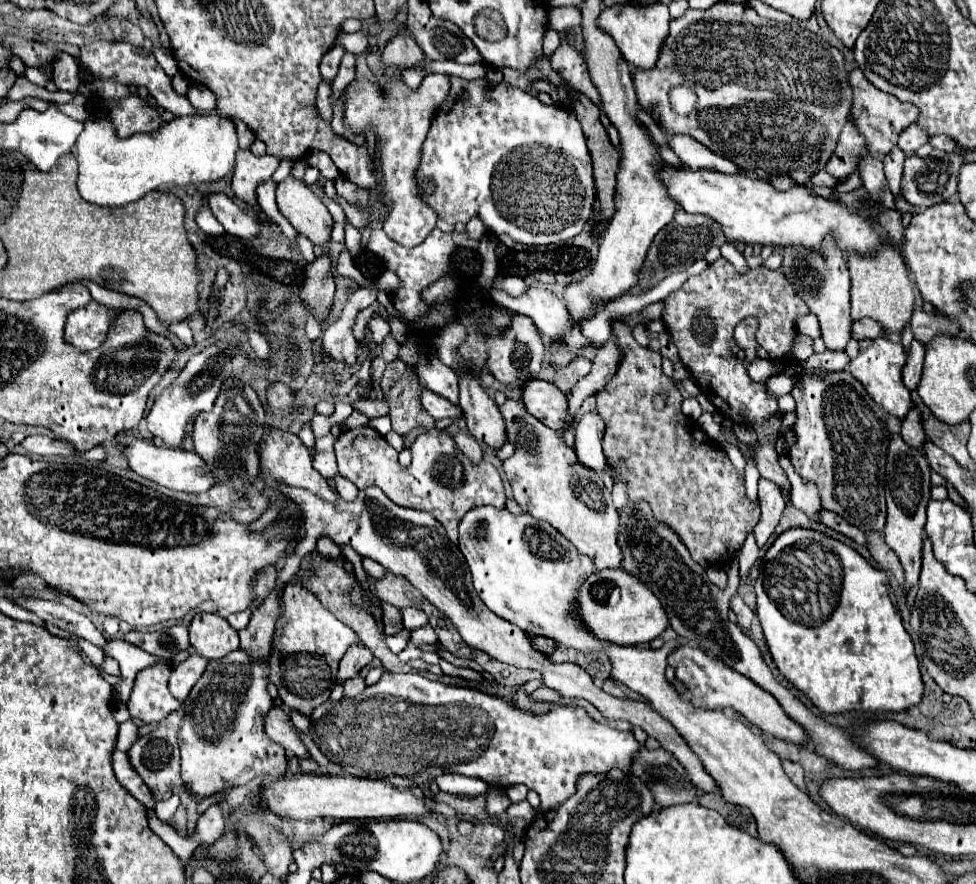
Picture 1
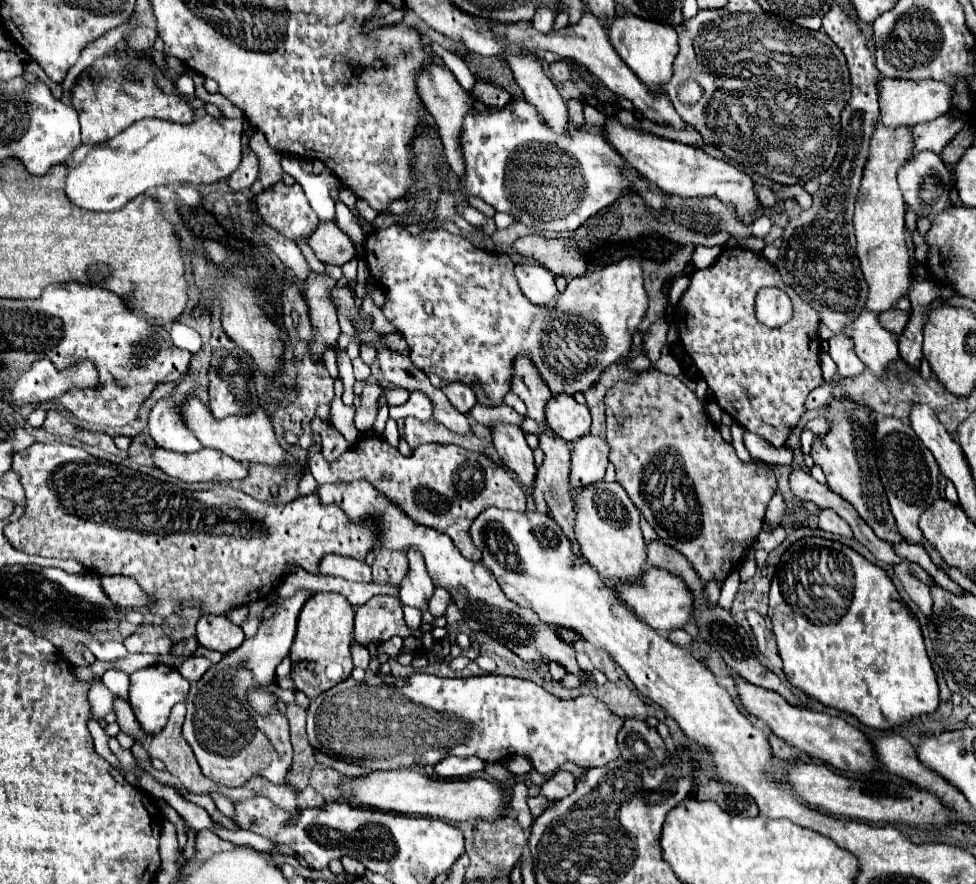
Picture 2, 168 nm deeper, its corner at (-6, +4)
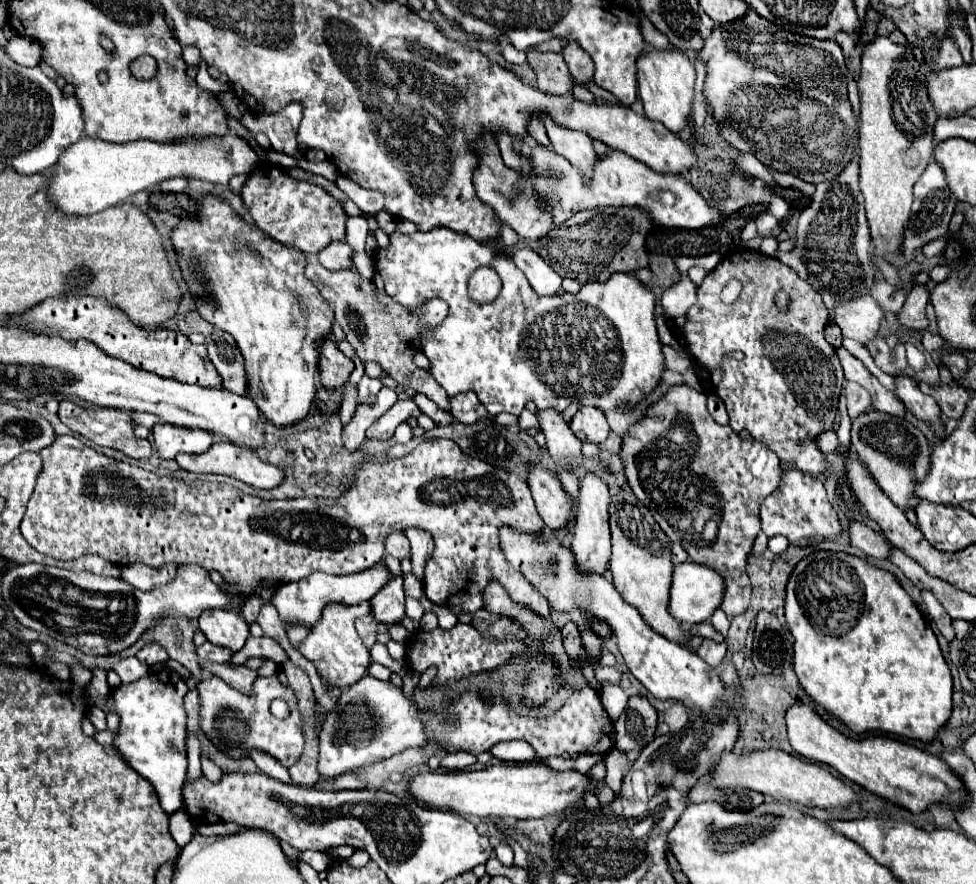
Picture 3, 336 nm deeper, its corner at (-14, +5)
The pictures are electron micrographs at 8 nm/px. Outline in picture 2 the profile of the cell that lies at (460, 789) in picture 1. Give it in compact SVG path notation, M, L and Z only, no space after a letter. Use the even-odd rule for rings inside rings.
M450 755L448 759L442 759L440 763L436 763L434 771L436 771L436 775L440 775L444 779L470 777L470 775L484 771L484 763L480 759L456 759Z

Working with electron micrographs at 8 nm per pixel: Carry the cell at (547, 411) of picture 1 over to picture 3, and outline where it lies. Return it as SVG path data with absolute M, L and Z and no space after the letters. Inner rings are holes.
M582 406L574 414L574 418L570 420L570 430L582 442L600 444L600 442L604 442L608 438L610 426L608 426L602 410L592 408L592 406Z

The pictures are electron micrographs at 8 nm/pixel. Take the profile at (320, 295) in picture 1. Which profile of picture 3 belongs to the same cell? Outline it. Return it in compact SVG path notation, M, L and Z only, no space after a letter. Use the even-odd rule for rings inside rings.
M332 336L324 338L324 342L318 342L318 360L320 360L320 374L322 374L322 386L328 390L340 388L350 372L354 370L354 362L346 358L340 348L336 346L336 340Z

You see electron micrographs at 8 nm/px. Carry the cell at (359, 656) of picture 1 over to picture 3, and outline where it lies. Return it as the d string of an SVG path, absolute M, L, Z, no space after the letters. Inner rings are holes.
M402 578L390 580L376 596L370 600L370 616L382 624L400 624L406 616L404 612L404 590Z

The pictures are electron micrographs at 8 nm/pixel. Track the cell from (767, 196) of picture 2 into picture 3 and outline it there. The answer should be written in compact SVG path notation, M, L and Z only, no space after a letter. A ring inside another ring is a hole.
M766 210L766 212L762 212L758 218L756 218L756 226L758 226L758 234L760 236L770 236L770 230L774 228L778 224L778 220L776 218L772 218L772 214Z

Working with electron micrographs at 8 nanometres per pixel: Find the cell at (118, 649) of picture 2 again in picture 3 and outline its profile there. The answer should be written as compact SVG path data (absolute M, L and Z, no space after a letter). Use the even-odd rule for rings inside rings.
M136 656L122 658L120 662L116 662L116 666L112 670L122 678L124 684L134 682L136 678L142 678L144 674L148 674L148 666L144 666Z

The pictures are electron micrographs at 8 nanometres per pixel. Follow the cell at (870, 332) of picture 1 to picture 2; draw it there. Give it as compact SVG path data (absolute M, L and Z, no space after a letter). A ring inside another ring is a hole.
M888 309L888 311L880 313L880 323L882 323L890 333L896 333L896 335L900 335L900 333L904 331L908 319L910 319L910 311L906 313L906 311L900 311L900 309Z

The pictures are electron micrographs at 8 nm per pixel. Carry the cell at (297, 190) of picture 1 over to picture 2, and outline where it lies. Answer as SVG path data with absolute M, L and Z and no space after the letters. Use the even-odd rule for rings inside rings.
M320 223L316 233L312 233L312 237L308 239L308 245L322 263L342 267L350 259L358 259L354 243L340 231L336 223Z

